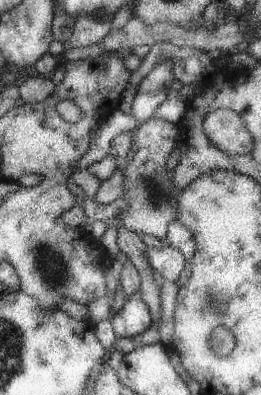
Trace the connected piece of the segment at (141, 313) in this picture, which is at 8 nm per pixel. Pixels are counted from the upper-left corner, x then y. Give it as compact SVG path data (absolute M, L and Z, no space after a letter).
M130 298L111 320L113 331L118 339L133 340L152 323L148 305L140 298Z

